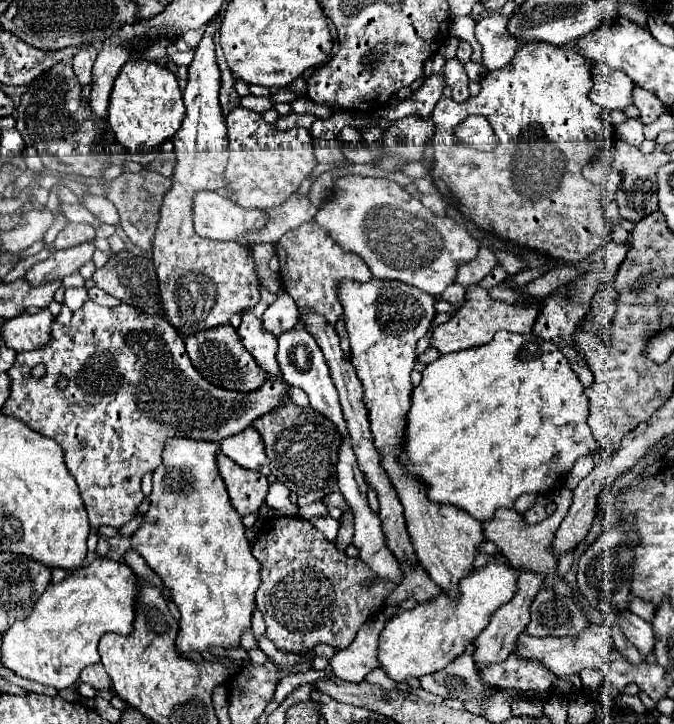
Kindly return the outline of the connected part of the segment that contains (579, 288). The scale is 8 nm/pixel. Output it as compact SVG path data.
M610 241L610 243L606 243L602 249L590 253L590 257L586 257L586 259L582 259L582 261L578 261L578 263L570 263L568 267L582 271L580 277L578 277L578 281L570 281L570 283L566 283L564 287L558 287L556 291L552 291L552 293L544 299L542 311L540 311L540 315L538 315L538 319L536 319L534 327L532 327L534 335L538 335L538 337L542 337L544 341L556 345L556 347L566 355L566 359L570 361L570 367L574 369L574 373L578 375L578 379L582 381L584 387L588 387L594 379L592 379L592 371L588 369L588 365L586 365L586 361L582 359L582 355L576 353L576 345L574 345L574 341L572 341L572 335L574 335L574 331L576 331L576 327L578 327L578 321L590 311L590 301L592 301L592 297L596 295L596 291L598 291L606 281L612 281L612 279L616 277L618 267L620 267L620 263L624 261L626 253L628 253L628 241L626 241L626 243L614 243L614 241Z

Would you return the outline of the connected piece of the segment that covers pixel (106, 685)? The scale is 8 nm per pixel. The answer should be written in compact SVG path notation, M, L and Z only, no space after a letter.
M102 663L88 665L88 667L80 673L80 681L90 683L96 691L100 691L100 689L110 689L110 677L106 675Z

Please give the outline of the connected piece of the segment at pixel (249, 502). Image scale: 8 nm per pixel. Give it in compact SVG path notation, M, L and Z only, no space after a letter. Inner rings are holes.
M218 453L216 463L234 509L240 515L256 513L264 505L268 493L268 479L256 471L242 469L222 453Z

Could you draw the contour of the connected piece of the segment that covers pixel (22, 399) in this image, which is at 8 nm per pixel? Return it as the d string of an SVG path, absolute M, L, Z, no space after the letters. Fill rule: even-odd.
M86 301L74 311L68 325L58 327L58 321L54 321L50 345L46 345L46 349L18 353L8 375L12 381L10 397L6 399L2 413L16 417L30 429L54 439L64 449L66 467L80 487L94 529L100 525L122 527L136 515L138 505L144 501L140 489L142 475L162 465L162 449L168 439L190 437L196 441L218 443L250 427L252 421L262 417L262 413L270 413L282 397L290 401L290 387L282 379L268 379L262 387L250 393L226 391L208 383L192 367L184 349L184 339L166 319L144 315L126 303L118 307L102 307L94 301ZM36 365L46 367L46 373L40 379L30 375ZM62 375L68 379L66 389L58 389Z

